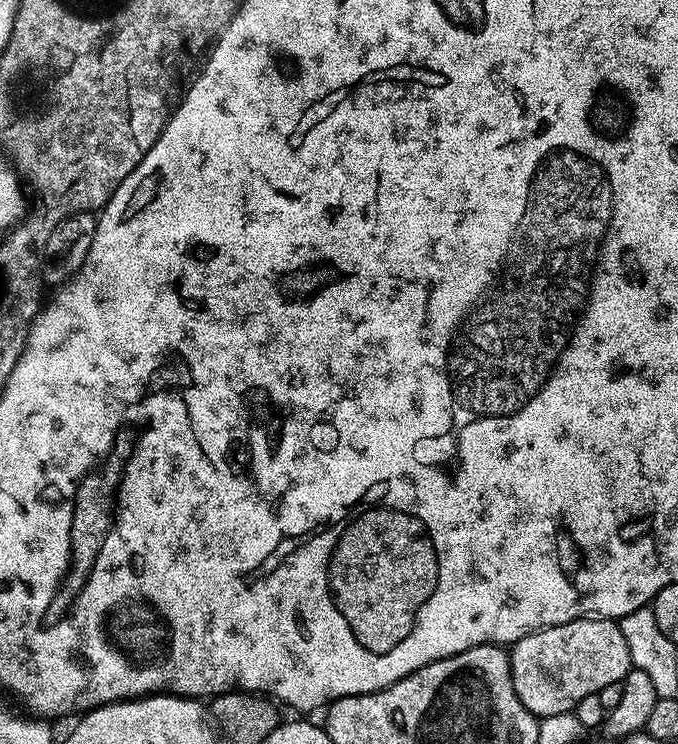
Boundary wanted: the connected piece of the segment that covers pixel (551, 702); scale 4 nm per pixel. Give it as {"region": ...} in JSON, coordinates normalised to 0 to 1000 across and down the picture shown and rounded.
{"region":[[[857,831],[794,847],[754,867],[752,886],[758,933],[764,933],[770,949],[776,949],[776,954],[782,954],[794,965],[842,958],[854,941],[881,934],[894,922],[916,918],[934,898],[929,874],[923,874],[923,858],[917,858],[913,837],[903,831]]]}

